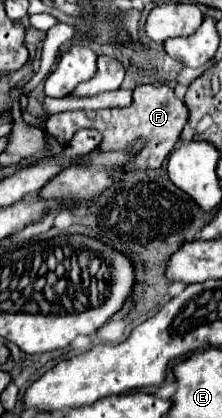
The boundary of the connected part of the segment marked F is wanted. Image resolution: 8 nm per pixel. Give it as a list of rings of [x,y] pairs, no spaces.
[[[142,84],[136,86],[136,98],[132,98],[132,104],[126,108],[108,108],[108,110],[98,110],[98,112],[86,112],[83,110],[66,111],[53,114],[48,118],[46,130],[50,136],[54,136],[58,142],[68,144],[70,138],[74,136],[76,130],[80,128],[98,128],[104,134],[104,140],[98,150],[122,150],[128,144],[132,144],[136,138],[146,140],[146,148],[132,158],[128,164],[128,170],[138,170],[138,168],[160,168],[166,156],[172,152],[174,144],[178,142],[182,128],[188,120],[188,108],[186,104],[176,98],[174,90],[168,84],[152,86],[152,84]]]

